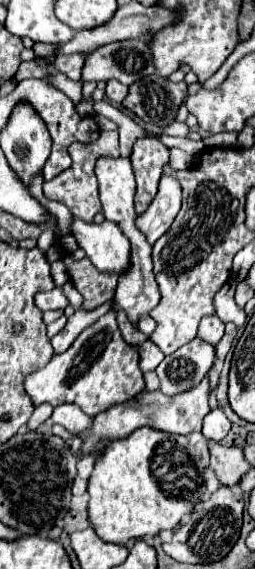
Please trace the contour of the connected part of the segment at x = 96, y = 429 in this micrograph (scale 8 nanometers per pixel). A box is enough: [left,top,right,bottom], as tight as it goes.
[80,378,208,452]

